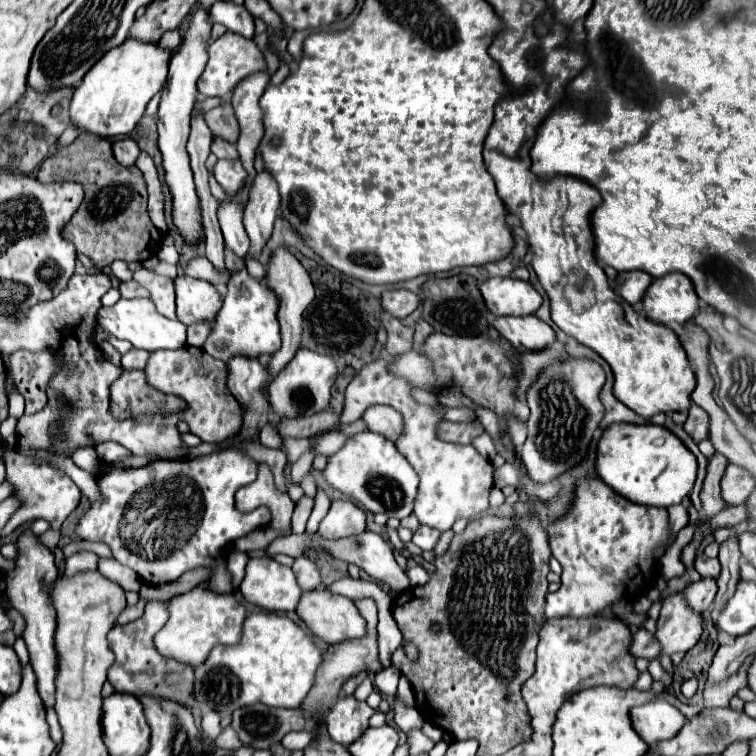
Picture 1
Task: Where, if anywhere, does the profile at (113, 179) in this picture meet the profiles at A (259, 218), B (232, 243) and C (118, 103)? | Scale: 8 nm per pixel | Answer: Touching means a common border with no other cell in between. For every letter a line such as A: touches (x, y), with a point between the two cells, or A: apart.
A: apart
B: apart
C: touches (95, 135)

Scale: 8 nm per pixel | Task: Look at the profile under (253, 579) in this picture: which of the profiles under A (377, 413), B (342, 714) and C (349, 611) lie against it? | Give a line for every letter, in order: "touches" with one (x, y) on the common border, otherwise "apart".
A: apart
B: apart
C: touches (298, 603)

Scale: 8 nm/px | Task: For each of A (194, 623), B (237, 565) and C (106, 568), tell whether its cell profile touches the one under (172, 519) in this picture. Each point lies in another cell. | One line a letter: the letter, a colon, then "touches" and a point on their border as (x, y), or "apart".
A: touches (224, 592)
B: touches (228, 571)
C: touches (128, 567)

